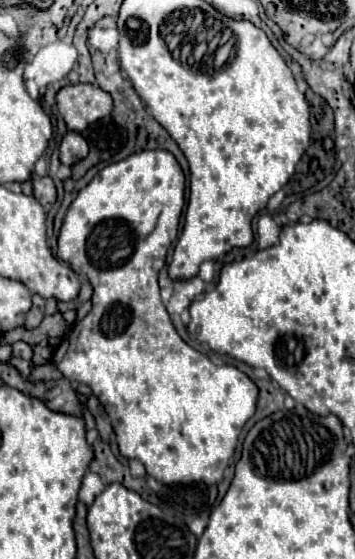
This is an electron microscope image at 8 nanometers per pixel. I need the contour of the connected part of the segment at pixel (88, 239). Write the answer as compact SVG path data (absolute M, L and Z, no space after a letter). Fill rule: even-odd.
M143 150L143 152L135 152L129 158L109 164L107 168L103 168L81 192L79 196L73 200L73 204L67 210L67 216L63 220L61 232L59 232L59 258L67 260L71 266L79 266L81 272L87 276L87 280L93 284L93 308L91 312L79 320L73 330L69 332L69 336L61 342L61 346L55 350L51 364L69 380L87 384L91 388L91 392L99 398L99 402L105 406L115 436L117 436L117 444L119 444L119 452L125 458L135 458L141 460L145 464L145 470L149 476L153 476L157 482L161 484L191 484L191 482L205 482L207 486L217 484L223 478L225 468L229 466L229 460L235 454L237 448L237 438L239 432L243 430L243 426L247 424L247 420L255 414L255 406L257 406L257 396L259 396L259 388L255 386L255 382L243 374L241 370L237 370L235 366L215 366L205 354L199 354L195 348L191 348L189 344L185 344L181 340L181 336L177 334L163 302L159 296L159 284L157 284L157 274L159 274L159 262L165 262L167 258L167 250L171 246L171 242L177 238L177 228L179 228L179 218L181 218L181 210L185 204L185 176L181 166L177 164L175 156L167 150Z

